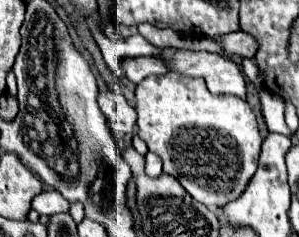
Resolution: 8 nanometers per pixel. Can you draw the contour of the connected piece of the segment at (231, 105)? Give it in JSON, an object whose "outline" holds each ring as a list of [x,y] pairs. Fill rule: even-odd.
{"outline":[[[179,73],[145,77],[135,89],[135,99],[139,137],[147,143],[149,151],[163,159],[163,173],[173,175],[195,201],[209,207],[223,207],[245,191],[245,185],[257,171],[257,159],[261,153],[257,119],[247,101],[239,101],[233,95],[211,95],[201,77],[185,77]]]}

